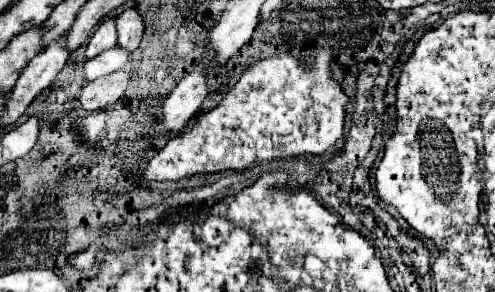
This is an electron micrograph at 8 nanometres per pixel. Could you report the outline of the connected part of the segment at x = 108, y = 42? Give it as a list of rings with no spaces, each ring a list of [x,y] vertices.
[[[110,17],[104,23],[98,25],[98,29],[94,31],[94,35],[90,37],[88,45],[86,45],[86,59],[96,57],[98,53],[114,47],[118,43],[118,35],[116,35],[116,19]]]

